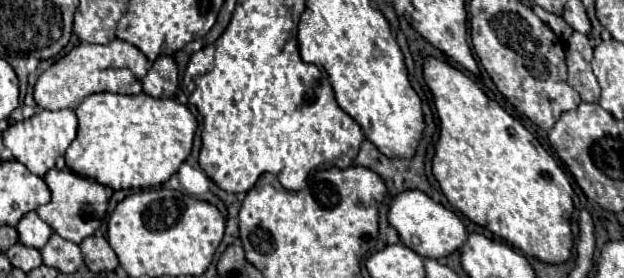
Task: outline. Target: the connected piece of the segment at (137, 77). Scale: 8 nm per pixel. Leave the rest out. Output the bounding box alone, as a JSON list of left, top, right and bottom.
[35,38,151,110]

